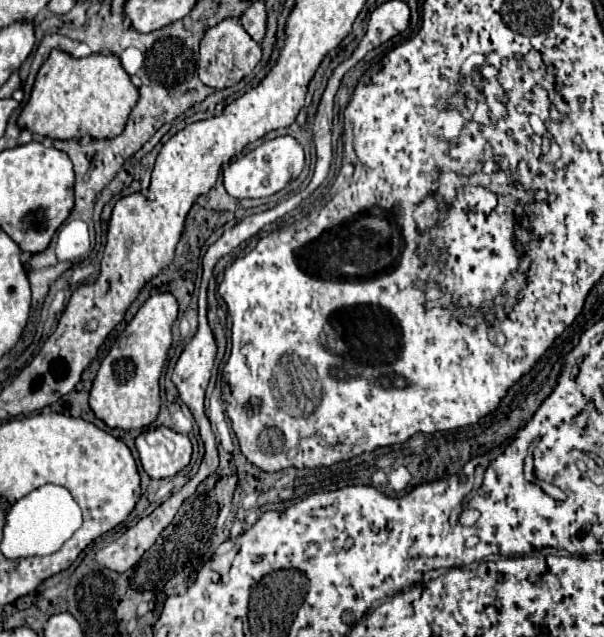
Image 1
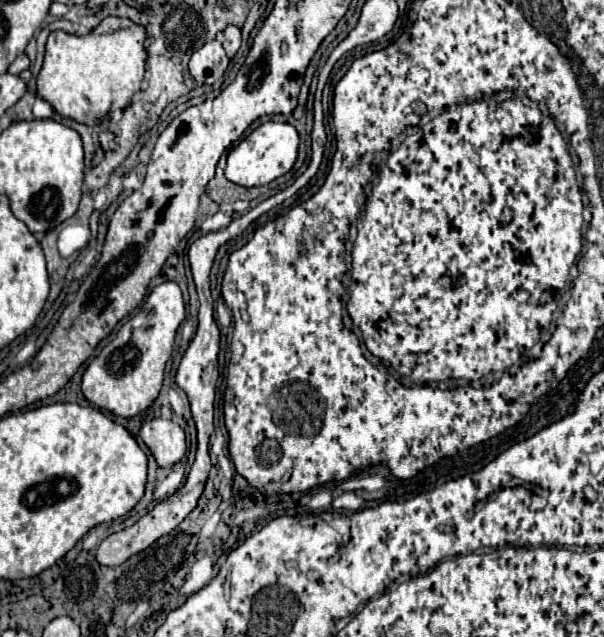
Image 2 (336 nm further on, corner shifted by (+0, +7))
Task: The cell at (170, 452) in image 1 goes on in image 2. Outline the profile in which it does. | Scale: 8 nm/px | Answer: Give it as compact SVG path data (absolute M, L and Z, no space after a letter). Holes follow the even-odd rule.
M160 417L146 421L140 429L140 437L160 467L172 467L186 455L186 435L174 421Z

